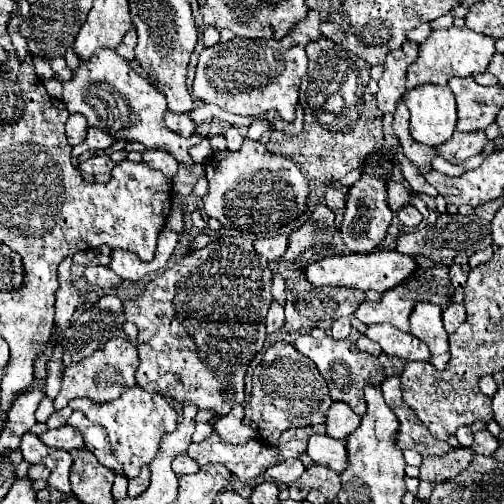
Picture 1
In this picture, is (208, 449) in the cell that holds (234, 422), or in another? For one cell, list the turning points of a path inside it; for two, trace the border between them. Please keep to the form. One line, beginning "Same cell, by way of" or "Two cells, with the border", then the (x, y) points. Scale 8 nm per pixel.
Two cells, with the border (214, 431), (217, 431), (217, 434), (219, 434), (223, 442), (228, 442), (229, 444), (241, 445), (249, 443), (250, 441), (258, 440)

